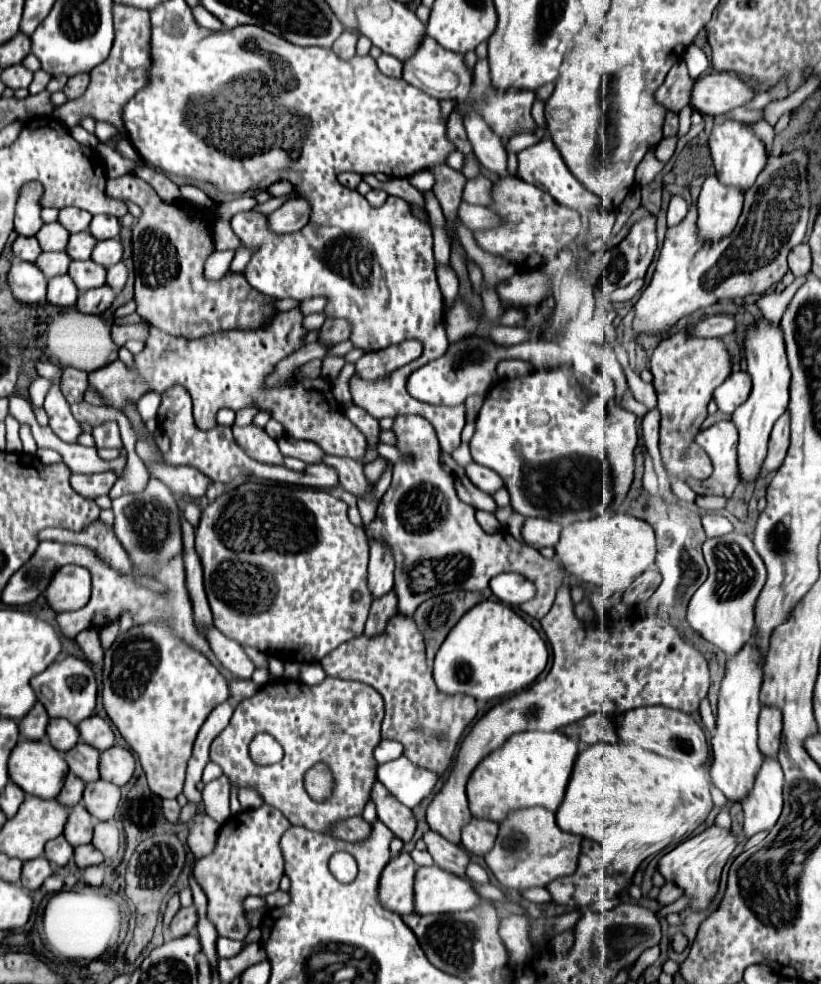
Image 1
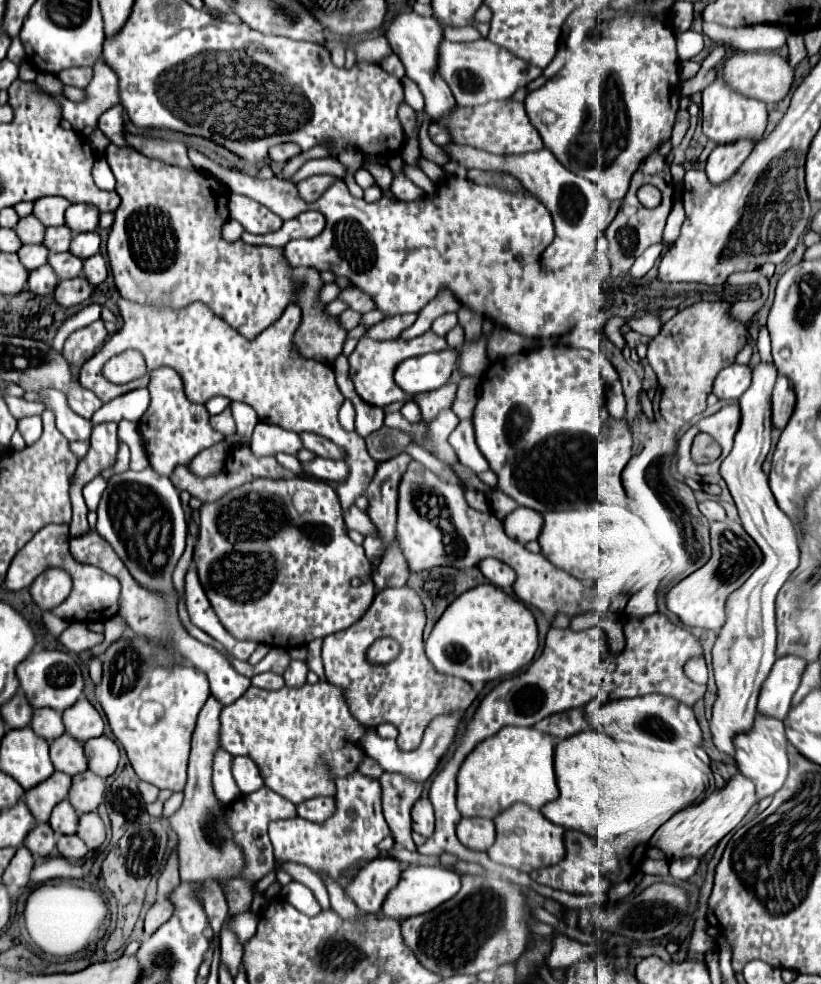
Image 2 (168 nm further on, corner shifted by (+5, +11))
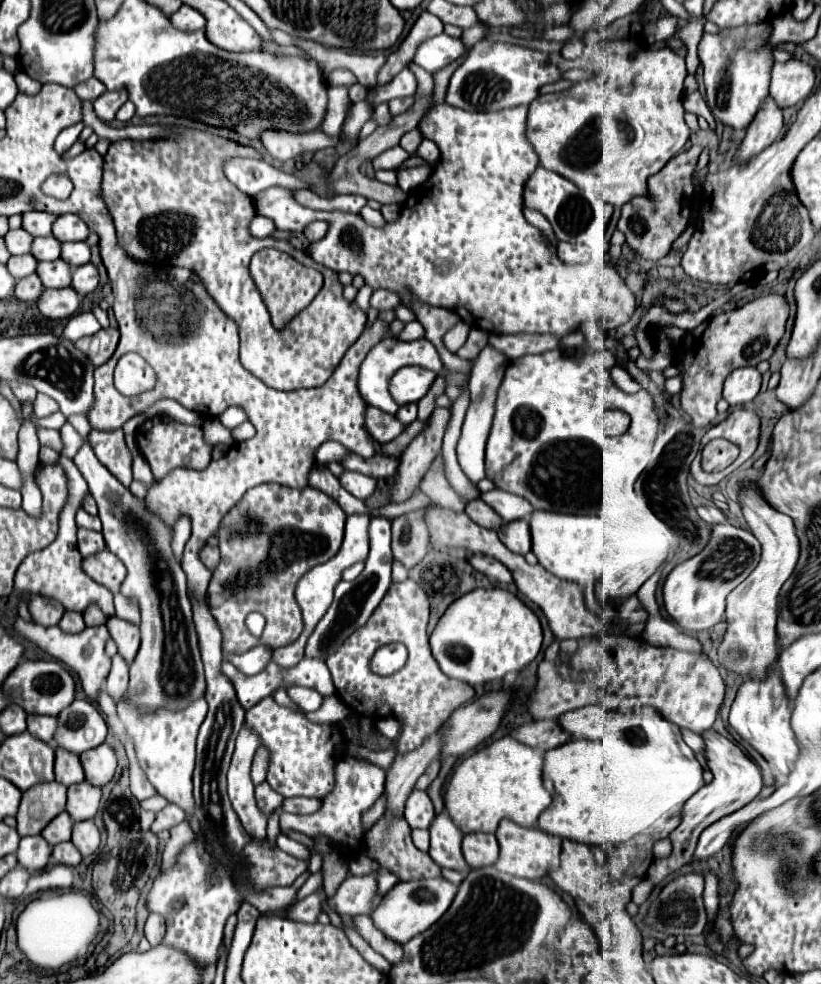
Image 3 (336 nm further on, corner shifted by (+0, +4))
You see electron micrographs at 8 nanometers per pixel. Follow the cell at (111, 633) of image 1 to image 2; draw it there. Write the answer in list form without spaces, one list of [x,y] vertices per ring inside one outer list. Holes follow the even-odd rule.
[[[72,622],[72,624],[60,634],[60,642],[66,646],[66,650],[80,654],[80,652],[88,652],[90,648],[102,644],[102,642],[104,642],[104,634],[96,634],[96,632],[88,630],[84,624]]]

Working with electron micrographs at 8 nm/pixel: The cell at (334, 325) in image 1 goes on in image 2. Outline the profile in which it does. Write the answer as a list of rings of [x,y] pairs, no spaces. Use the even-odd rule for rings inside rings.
[[[350,286],[350,288],[342,290],[342,292],[340,292],[340,296],[338,296],[338,300],[346,302],[350,310],[360,312],[360,314],[366,314],[366,312],[374,310],[374,302],[370,300],[370,296],[368,296],[368,294],[364,294],[362,290],[354,288],[354,286]]]

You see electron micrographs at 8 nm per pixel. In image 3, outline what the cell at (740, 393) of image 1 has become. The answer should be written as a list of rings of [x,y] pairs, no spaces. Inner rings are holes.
[[[741,367],[733,371],[723,387],[723,399],[729,405],[743,405],[757,397],[761,389],[761,373],[757,367]]]

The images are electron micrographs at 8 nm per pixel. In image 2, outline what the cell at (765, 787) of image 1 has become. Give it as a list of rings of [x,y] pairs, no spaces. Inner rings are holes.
[[[756,714],[754,726],[748,734],[740,734],[736,738],[736,766],[738,772],[744,774],[748,780],[752,780],[752,784],[756,786],[756,800],[760,802],[762,798],[774,796],[788,774],[788,756],[786,756],[786,738],[784,738],[784,722],[776,720],[776,718],[768,718],[768,716],[760,716]]]

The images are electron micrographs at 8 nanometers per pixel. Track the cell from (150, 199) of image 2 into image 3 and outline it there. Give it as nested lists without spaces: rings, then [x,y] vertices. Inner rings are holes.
[[[167,125],[167,129],[171,133],[167,139],[115,141],[103,157],[101,199],[109,209],[119,243],[133,259],[163,261],[195,271],[223,313],[239,325],[243,367],[265,385],[283,391],[323,385],[365,329],[365,311],[343,297],[343,285],[335,271],[317,265],[289,241],[275,237],[257,239],[249,233],[249,223],[255,217],[253,199],[233,187],[223,173],[223,165],[231,157],[263,159],[257,149],[209,131],[181,125]],[[265,247],[289,253],[303,265],[317,269],[325,279],[319,297],[283,329],[273,327],[249,275],[251,255]]]

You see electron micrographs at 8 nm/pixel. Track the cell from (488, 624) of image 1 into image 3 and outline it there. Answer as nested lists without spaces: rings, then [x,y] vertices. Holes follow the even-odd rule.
[[[493,587],[493,589],[475,589],[473,593],[465,593],[461,601],[453,601],[449,613],[441,617],[441,621],[435,625],[431,633],[431,651],[445,675],[465,681],[469,685],[479,685],[503,679],[507,673],[521,671],[523,667],[527,667],[537,657],[541,641],[543,633],[537,615],[517,595]]]

